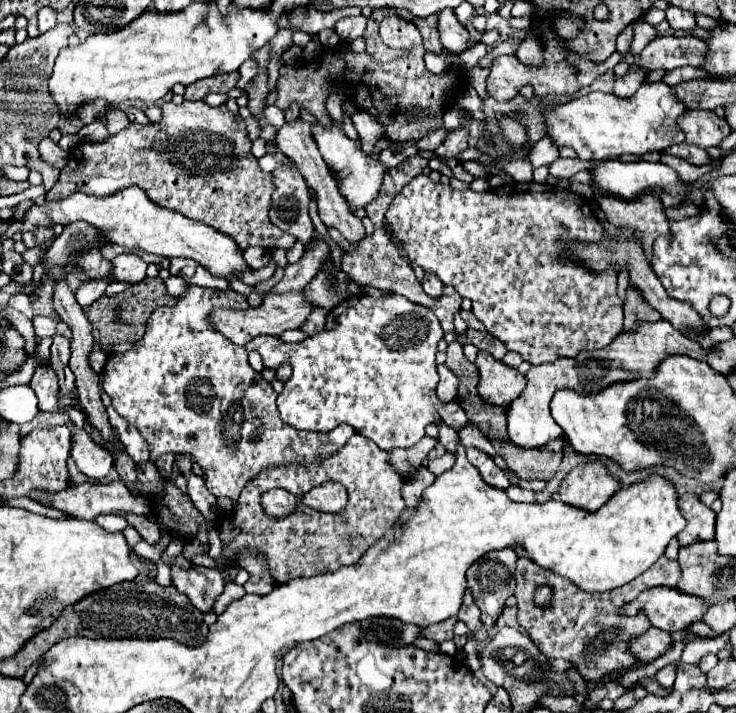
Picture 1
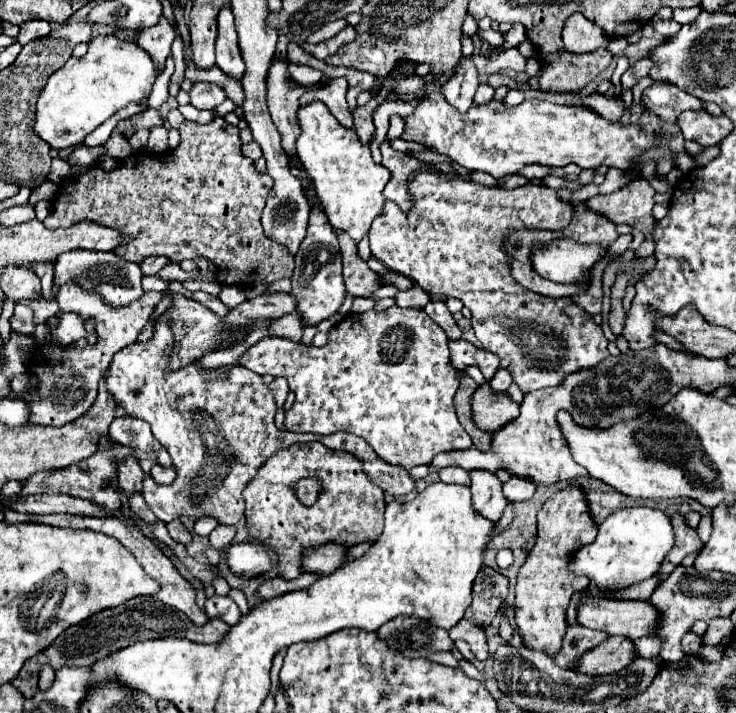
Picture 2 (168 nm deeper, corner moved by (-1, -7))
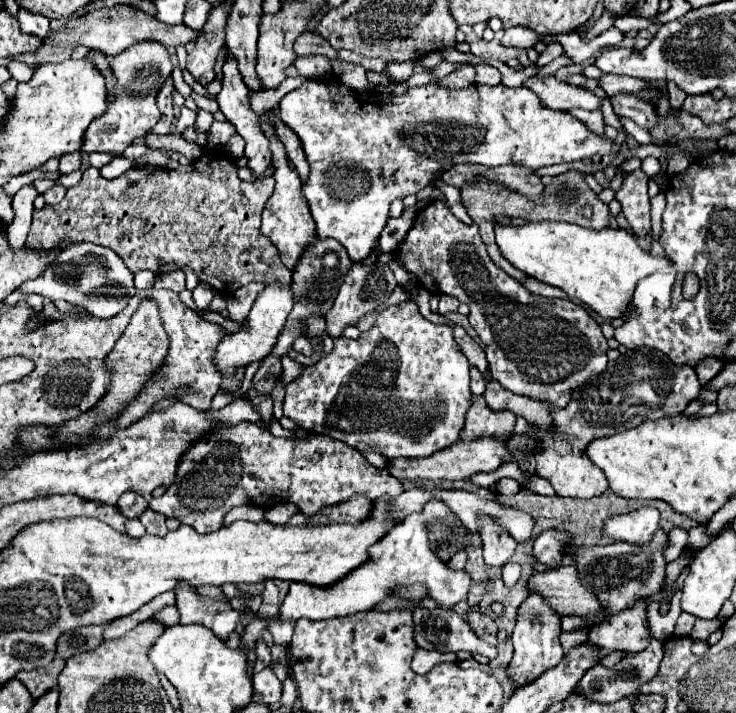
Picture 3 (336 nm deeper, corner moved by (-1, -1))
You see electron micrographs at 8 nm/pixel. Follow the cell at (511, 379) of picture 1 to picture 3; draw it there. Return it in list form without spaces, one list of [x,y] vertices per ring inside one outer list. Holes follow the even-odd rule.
[[[473,396],[467,410],[467,422],[461,432],[461,440],[475,440],[485,436],[507,438],[515,426],[515,414],[511,410],[491,410],[483,396]]]

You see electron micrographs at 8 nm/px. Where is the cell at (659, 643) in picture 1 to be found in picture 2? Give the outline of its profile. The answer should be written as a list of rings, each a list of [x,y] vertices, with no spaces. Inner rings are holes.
[[[609,636],[599,646],[587,650],[583,658],[579,658],[579,666],[573,668],[573,672],[579,674],[615,674],[623,670],[633,660],[633,644],[627,638]]]

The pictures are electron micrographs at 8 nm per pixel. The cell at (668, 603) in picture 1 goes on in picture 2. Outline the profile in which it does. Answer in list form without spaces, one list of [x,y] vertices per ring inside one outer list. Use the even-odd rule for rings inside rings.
[[[585,594],[577,604],[577,622],[591,630],[603,630],[609,636],[619,634],[629,640],[651,636],[655,634],[657,620],[659,620],[659,612],[649,602],[641,602],[641,600],[613,600],[613,598],[595,598],[591,594]]]

